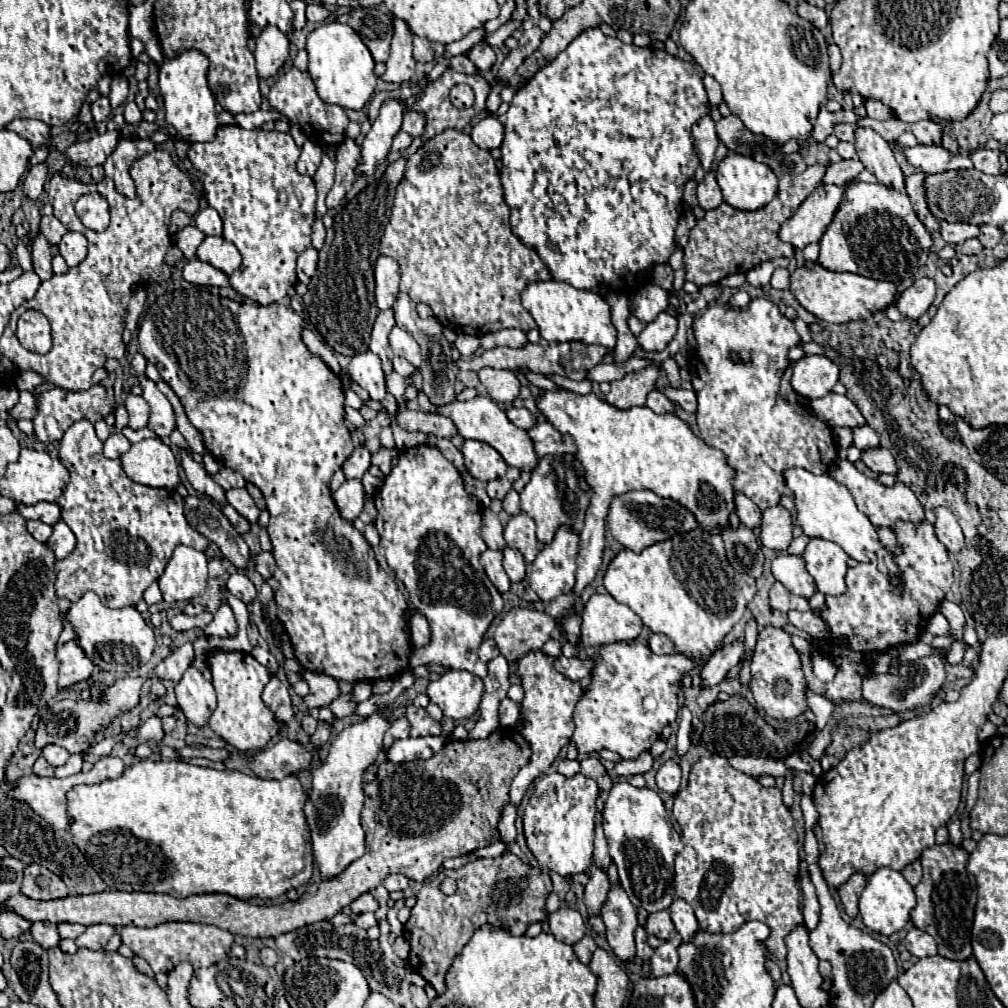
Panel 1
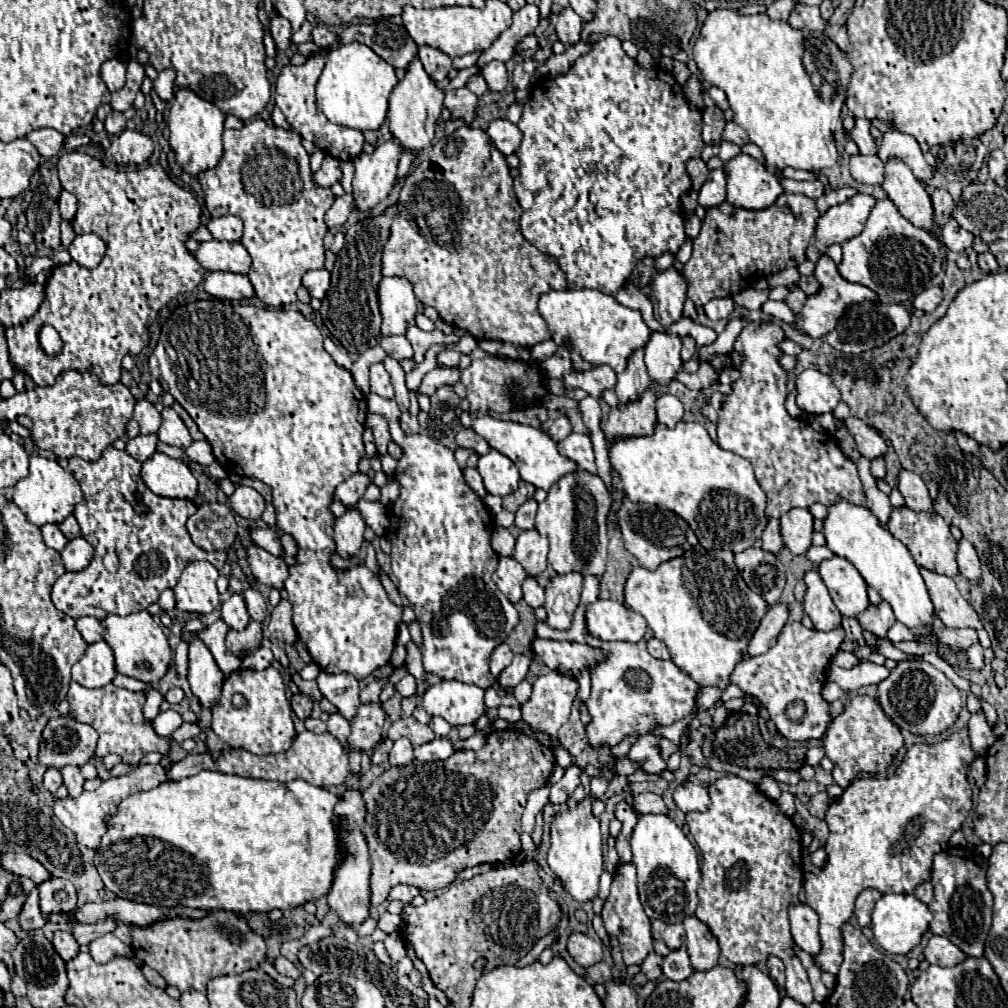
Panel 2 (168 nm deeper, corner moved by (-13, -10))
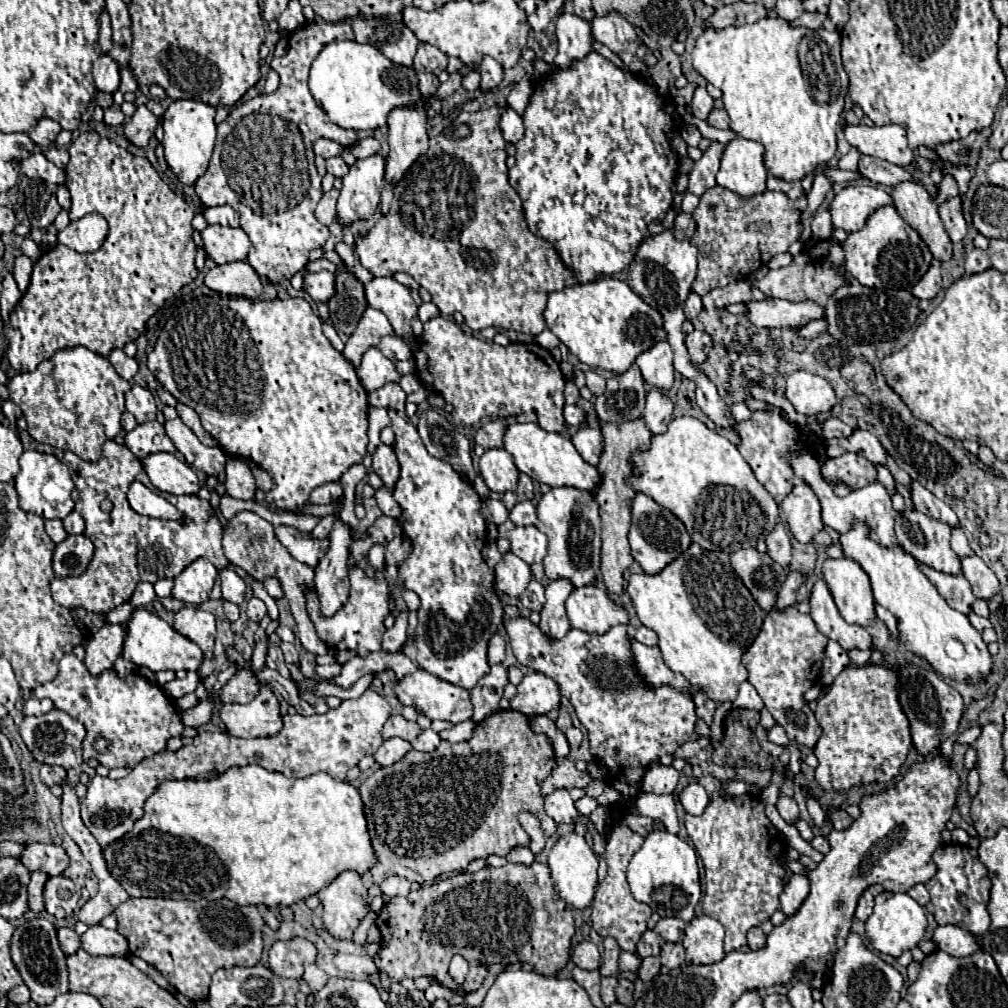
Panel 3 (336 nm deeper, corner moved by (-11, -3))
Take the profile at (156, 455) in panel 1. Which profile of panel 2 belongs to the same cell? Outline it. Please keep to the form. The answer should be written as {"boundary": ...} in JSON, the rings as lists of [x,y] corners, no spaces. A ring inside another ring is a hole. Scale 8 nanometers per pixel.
{"boundary":[[[155,453],[147,459],[143,463],[141,477],[145,485],[161,497],[193,499],[197,495],[197,479],[191,469],[165,453]]]}

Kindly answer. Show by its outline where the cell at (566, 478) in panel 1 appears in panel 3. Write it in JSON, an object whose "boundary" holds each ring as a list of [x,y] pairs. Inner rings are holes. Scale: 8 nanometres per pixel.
{"boundary":[[[571,486],[551,488],[537,504],[537,518],[537,528],[549,538],[549,550],[543,560],[547,578],[567,578],[577,588],[593,584],[601,564],[601,518],[595,496]]]}

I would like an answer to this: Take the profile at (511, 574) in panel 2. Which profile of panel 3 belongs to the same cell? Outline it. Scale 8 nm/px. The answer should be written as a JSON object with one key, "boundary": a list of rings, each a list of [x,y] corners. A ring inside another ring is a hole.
{"boundary":[[[513,552],[503,554],[495,566],[495,588],[507,596],[519,598],[531,580],[531,568]]]}

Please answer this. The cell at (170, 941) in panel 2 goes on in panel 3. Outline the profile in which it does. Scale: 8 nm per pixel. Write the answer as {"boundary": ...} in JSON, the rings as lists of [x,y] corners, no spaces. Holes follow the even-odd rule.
{"boundary":[[[129,898],[127,902],[119,904],[117,910],[115,910],[115,916],[117,916],[117,930],[127,938],[129,942],[129,950],[131,954],[143,958],[145,962],[153,964],[165,978],[167,982],[179,990],[183,996],[187,996],[189,1000],[199,1000],[199,998],[205,998],[207,992],[209,992],[209,980],[211,980],[211,974],[217,970],[217,968],[233,968],[233,966],[255,966],[259,960],[261,960],[261,952],[263,952],[263,938],[261,938],[261,930],[263,930],[263,918],[259,914],[259,910],[255,906],[237,906],[233,904],[231,900],[199,900],[199,902],[191,902],[191,900],[169,900],[169,898]]]}

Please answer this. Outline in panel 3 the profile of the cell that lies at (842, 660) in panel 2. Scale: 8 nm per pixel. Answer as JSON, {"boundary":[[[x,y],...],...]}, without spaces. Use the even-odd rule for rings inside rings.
{"boundary":[[[817,580],[811,590],[811,618],[821,634],[841,644],[843,650],[871,650],[871,636],[863,626],[843,620],[833,596],[823,580]]]}

